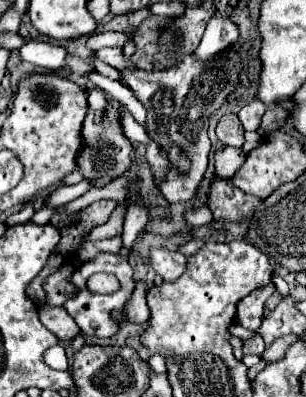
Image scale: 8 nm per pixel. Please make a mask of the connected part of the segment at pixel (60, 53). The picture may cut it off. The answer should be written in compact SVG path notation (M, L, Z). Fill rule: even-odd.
M25 42L19 48L19 54L23 60L37 64L37 66L45 66L51 70L63 70L67 68L67 50L63 46L51 42Z

